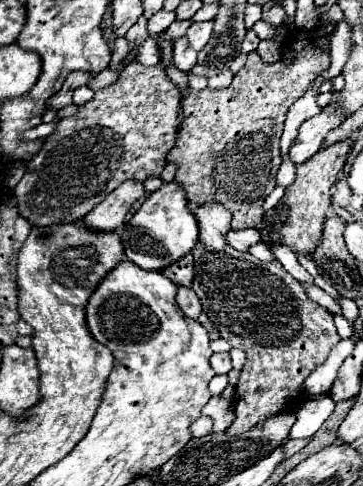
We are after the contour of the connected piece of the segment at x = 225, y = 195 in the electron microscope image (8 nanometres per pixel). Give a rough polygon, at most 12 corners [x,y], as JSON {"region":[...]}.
{"region":[[333,24],[291,30],[225,90],[187,90],[167,160],[197,206],[255,228],[289,106],[329,70]]}

